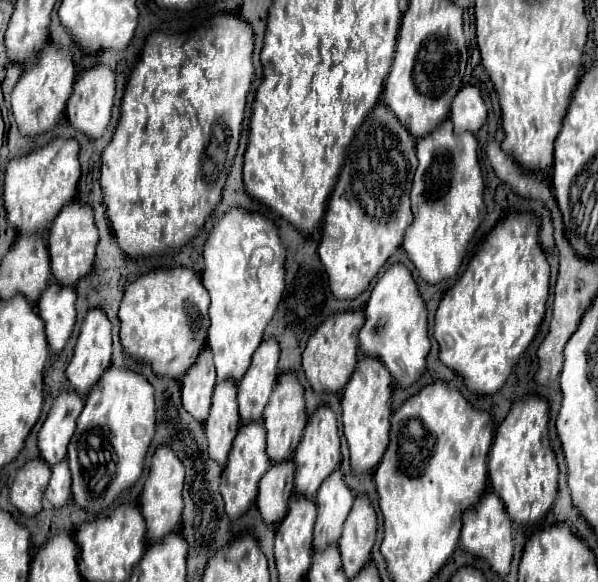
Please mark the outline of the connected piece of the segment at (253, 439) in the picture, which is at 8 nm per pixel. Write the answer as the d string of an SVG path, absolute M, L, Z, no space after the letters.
M252 421L252 423L244 423L234 439L232 451L228 455L228 465L224 467L222 473L222 483L220 483L220 493L224 497L224 505L226 505L226 513L228 517L234 521L240 515L244 515L250 505L256 501L258 497L258 481L262 479L262 475L268 471L270 467L270 459L266 455L266 433L264 433L264 425L262 421Z

